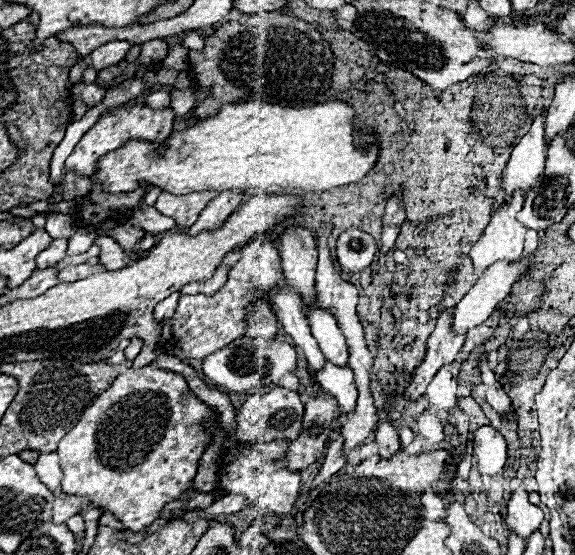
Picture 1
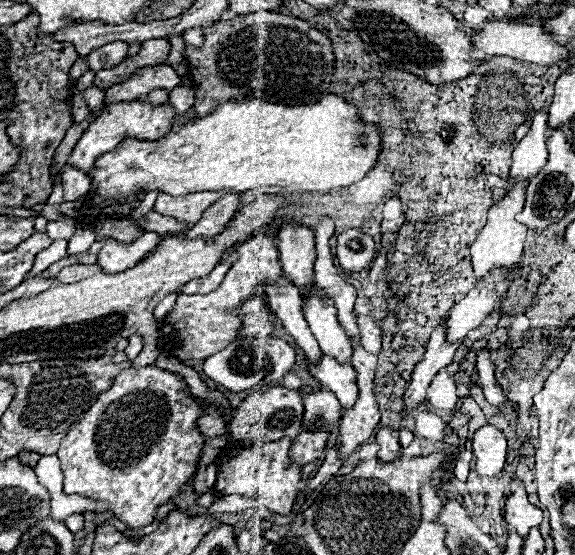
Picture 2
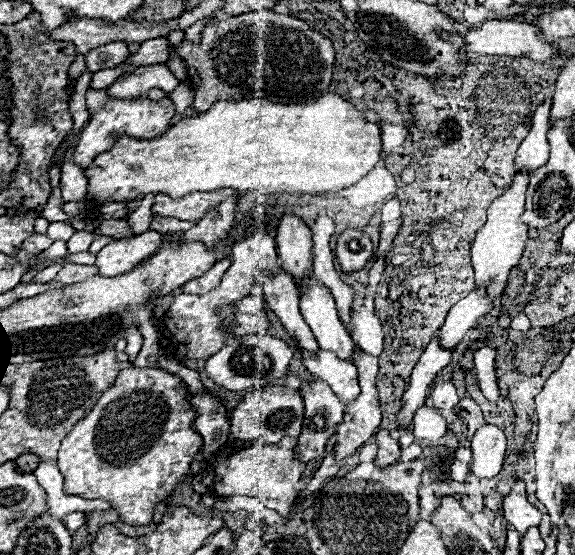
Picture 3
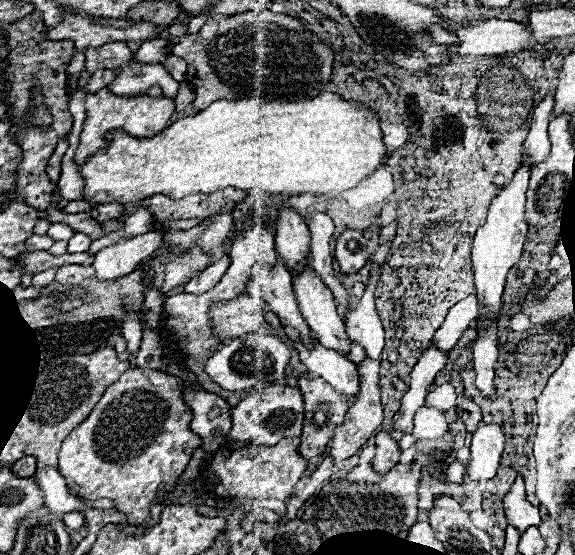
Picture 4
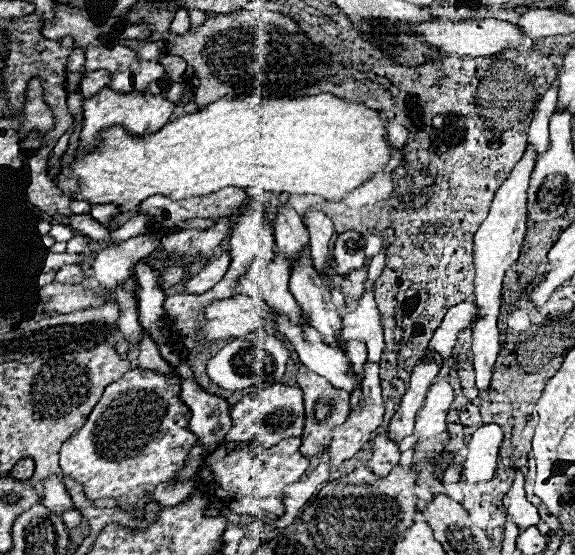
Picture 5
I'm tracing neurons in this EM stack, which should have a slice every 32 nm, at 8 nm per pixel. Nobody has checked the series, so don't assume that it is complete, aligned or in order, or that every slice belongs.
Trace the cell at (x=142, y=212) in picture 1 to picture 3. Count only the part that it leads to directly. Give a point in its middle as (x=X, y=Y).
(x=163, y=225)

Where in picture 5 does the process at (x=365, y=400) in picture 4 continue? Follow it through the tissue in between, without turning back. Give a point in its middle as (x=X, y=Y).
(x=350, y=438)

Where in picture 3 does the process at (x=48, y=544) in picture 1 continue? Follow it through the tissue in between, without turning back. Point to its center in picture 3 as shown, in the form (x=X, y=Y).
(x=42, y=552)

